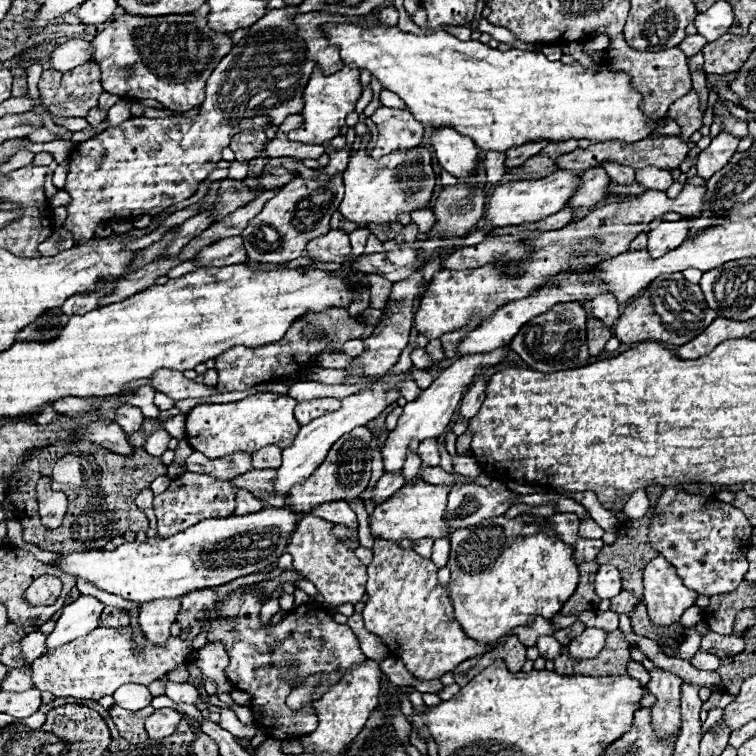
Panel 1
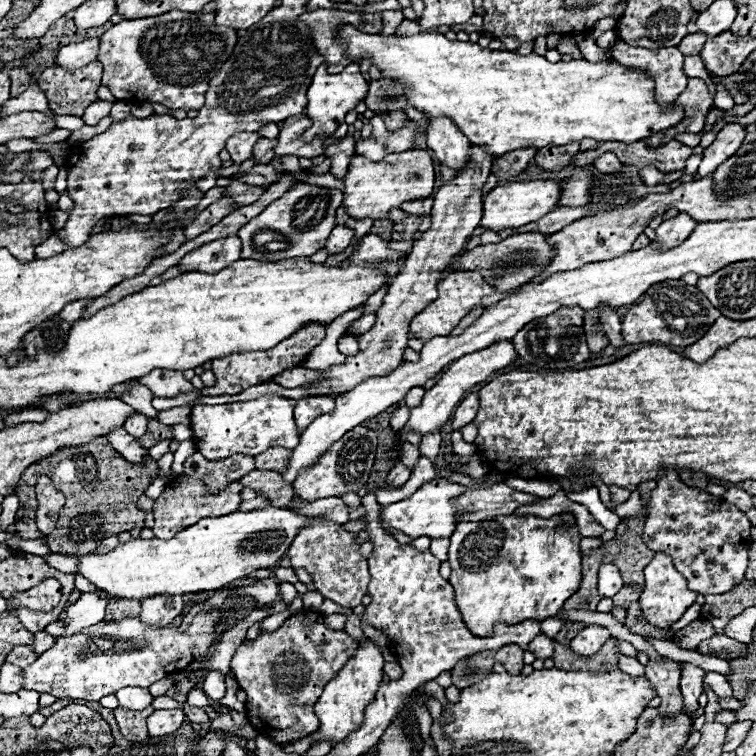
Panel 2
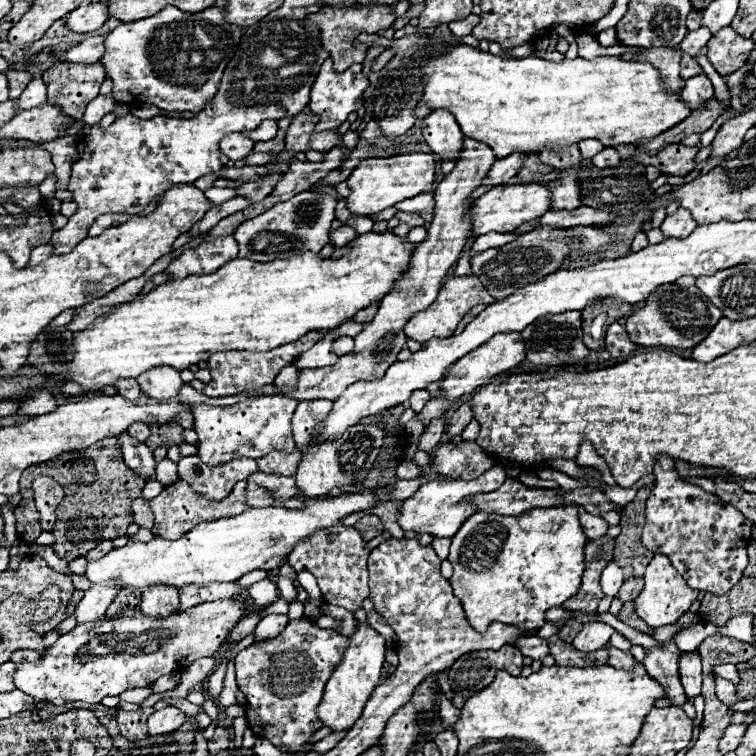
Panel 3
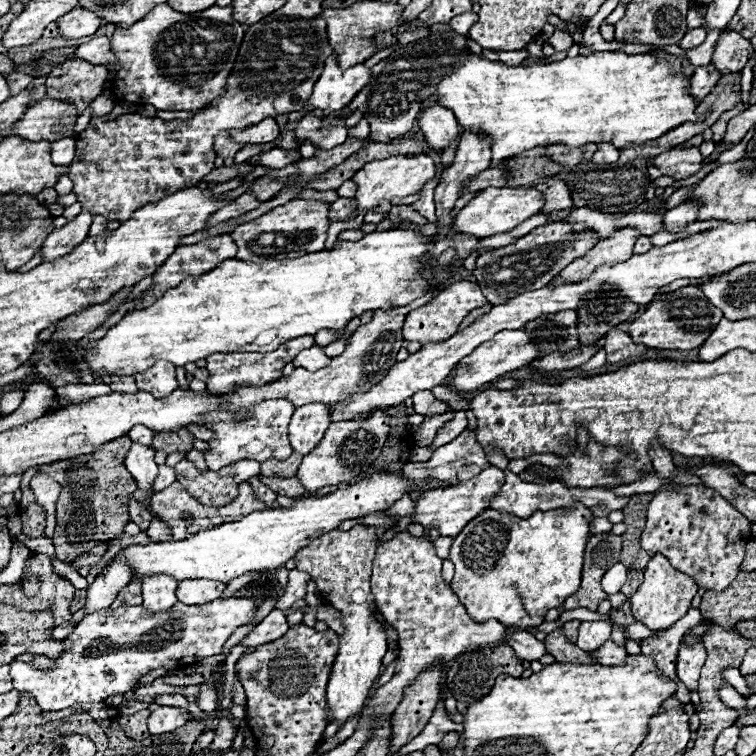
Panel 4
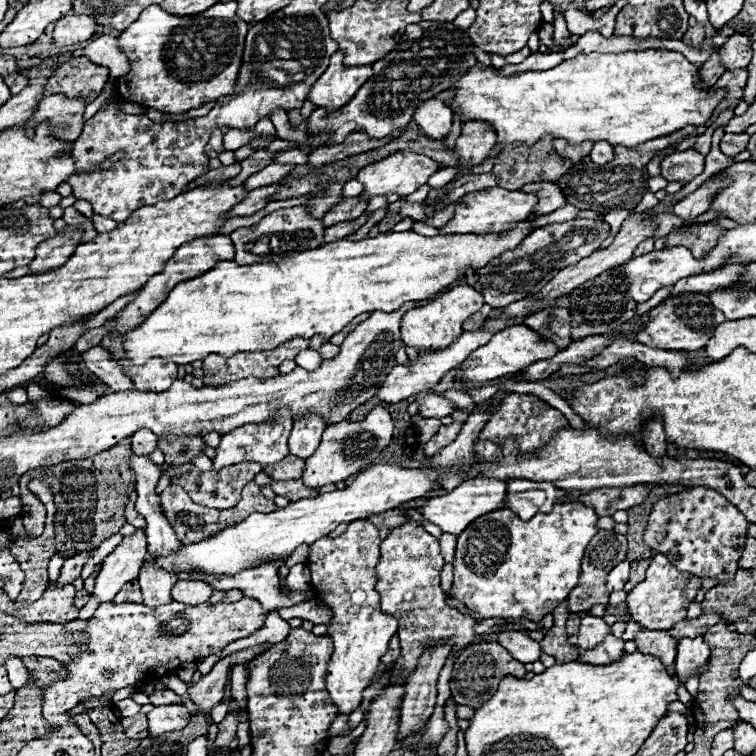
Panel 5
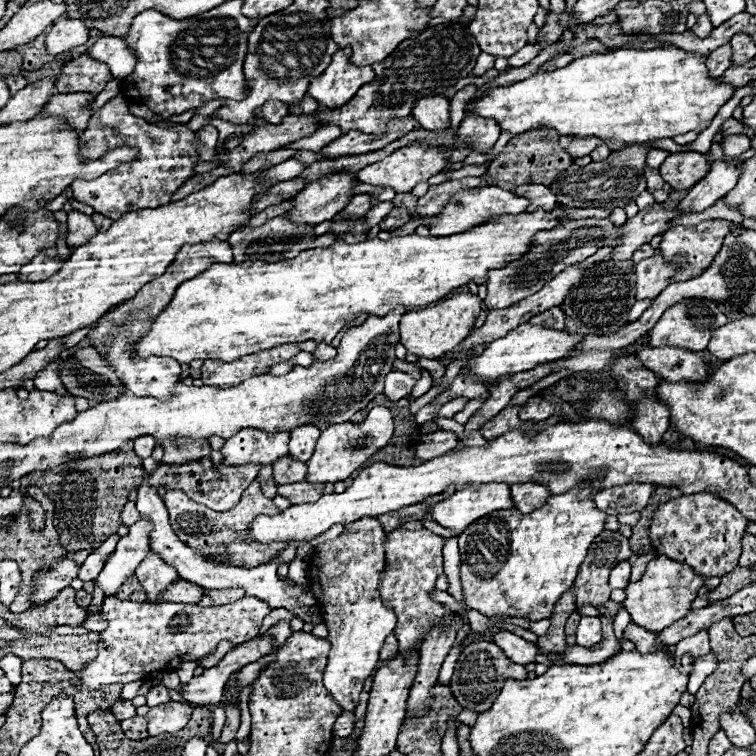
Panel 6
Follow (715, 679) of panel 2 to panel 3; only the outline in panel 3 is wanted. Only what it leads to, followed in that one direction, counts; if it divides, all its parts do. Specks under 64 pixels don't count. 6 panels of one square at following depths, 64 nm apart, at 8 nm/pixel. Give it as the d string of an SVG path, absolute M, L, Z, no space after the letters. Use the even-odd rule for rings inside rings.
M716 678L716 694L718 694L718 700L722 700L724 704L736 704L738 702L734 684L730 680Z

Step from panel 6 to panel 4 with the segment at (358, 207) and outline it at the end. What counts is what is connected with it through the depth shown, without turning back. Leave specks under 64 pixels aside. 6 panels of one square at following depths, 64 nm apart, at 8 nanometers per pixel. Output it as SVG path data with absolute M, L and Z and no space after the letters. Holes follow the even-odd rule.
M338 198L330 206L330 222L348 222L360 212L354 212L354 198Z

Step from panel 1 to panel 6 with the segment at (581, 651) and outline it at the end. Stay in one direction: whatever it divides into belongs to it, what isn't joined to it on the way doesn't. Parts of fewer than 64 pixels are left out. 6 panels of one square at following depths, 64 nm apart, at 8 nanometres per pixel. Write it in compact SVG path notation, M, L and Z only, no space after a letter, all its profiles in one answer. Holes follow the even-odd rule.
M582 616L576 630L576 644L592 648L602 640L602 624L596 616Z

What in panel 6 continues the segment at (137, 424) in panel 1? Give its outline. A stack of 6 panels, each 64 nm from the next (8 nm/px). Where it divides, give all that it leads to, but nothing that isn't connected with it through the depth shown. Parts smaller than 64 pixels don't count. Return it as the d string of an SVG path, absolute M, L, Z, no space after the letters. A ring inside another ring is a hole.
M140 436L134 440L134 452L140 458L148 458L156 446L156 440L152 436Z

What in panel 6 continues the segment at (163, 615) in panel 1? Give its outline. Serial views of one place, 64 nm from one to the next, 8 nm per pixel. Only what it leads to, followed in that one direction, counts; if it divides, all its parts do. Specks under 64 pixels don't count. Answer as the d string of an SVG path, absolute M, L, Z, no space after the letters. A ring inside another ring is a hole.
M150 550L146 554L146 560L142 560L142 564L138 564L134 574L138 576L140 584L144 586L148 602L156 602L160 592L164 592L178 578L178 572L174 572L174 568L170 568L170 564L166 564L160 556L154 556L154 552L150 552Z

